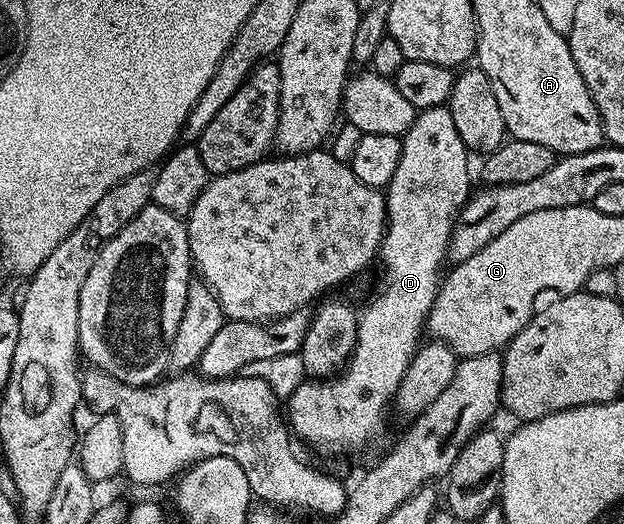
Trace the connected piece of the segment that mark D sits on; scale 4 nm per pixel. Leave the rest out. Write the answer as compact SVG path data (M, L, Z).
M437 105L431 109L423 109L415 116L412 127L402 136L402 150L400 151L400 167L396 167L396 175L392 175L389 185L384 190L386 198L386 233L382 237L382 247L380 250L380 262L382 261L382 274L378 277L378 294L367 303L358 313L358 342L354 344L354 355L346 363L345 369L333 379L306 379L302 385L296 387L288 398L290 404L290 417L288 413L288 425L292 430L293 436L298 437L306 445L311 445L314 449L319 449L322 453L335 453L340 457L343 453L360 453L368 448L373 441L378 441L386 433L386 412L392 409L398 396L398 388L408 371L410 362L414 360L414 354L420 348L420 342L424 337L426 328L426 316L432 311L434 300L438 294L438 287L442 283L444 268L442 264L447 264L450 252L450 236L454 230L454 221L458 218L458 213L463 205L470 200L472 186L470 186L470 161L468 150L464 139L460 139L460 131L456 131L456 123L452 123L452 115L446 105Z

